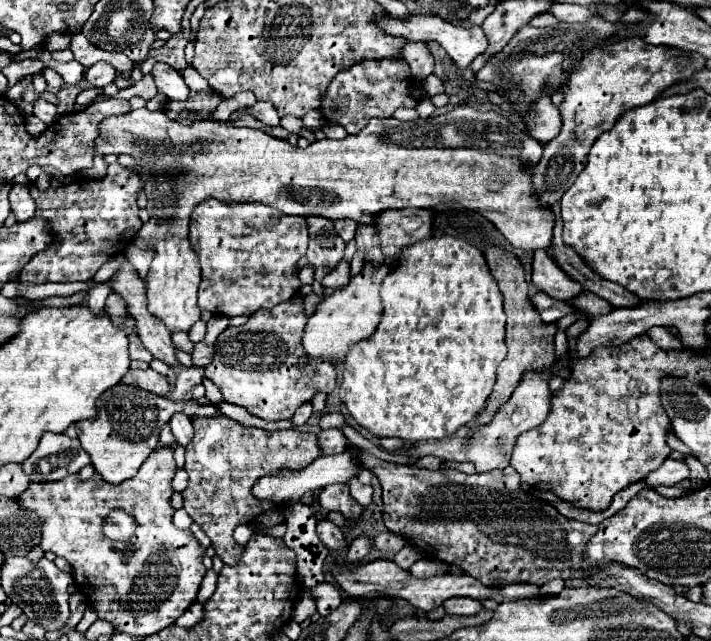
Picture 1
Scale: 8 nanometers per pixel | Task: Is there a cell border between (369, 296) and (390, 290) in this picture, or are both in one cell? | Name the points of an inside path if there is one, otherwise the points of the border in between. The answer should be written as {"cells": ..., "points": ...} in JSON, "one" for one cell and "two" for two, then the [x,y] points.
{"cells":"two","points":[[370,336],[377,330],[384,311],[380,296],[382,282],[389,273],[393,272],[394,268],[398,267],[398,264],[400,264],[399,257]]}

